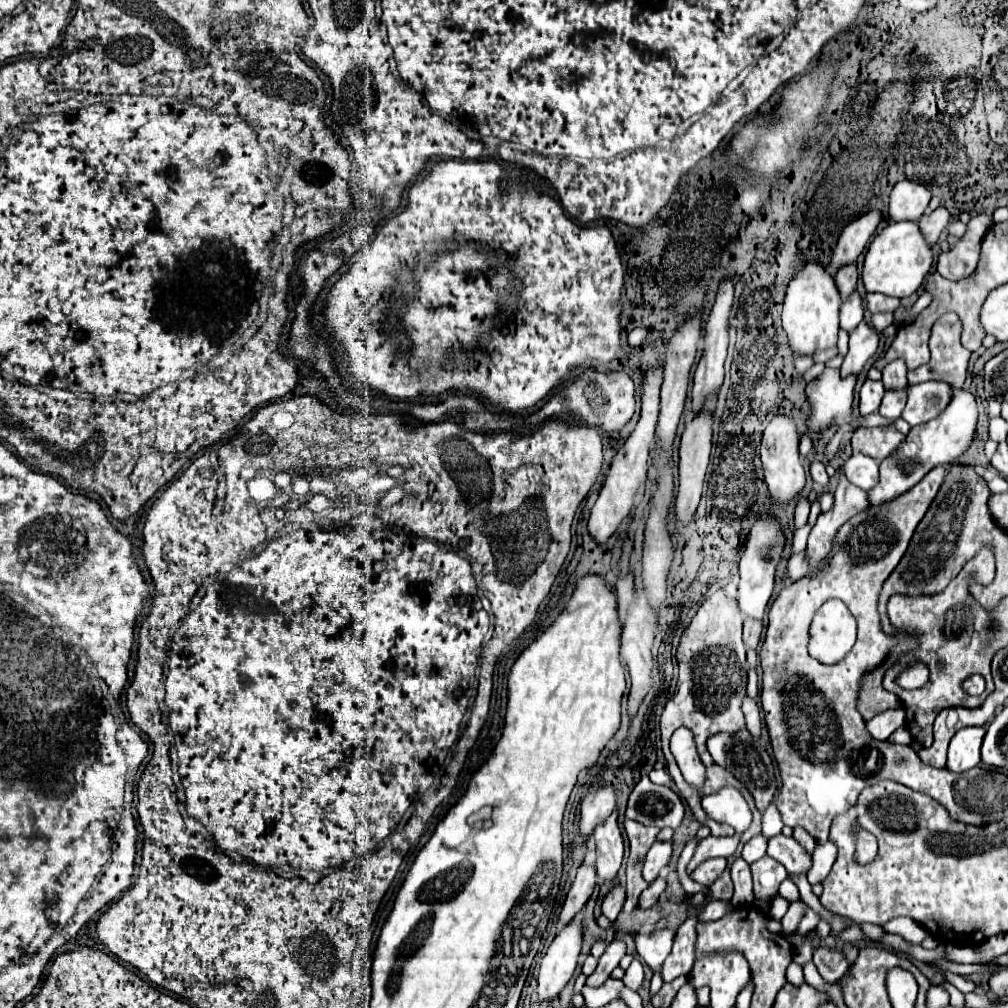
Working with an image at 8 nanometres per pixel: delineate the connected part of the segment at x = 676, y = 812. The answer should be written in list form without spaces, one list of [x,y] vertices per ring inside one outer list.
[[[643,776],[633,792],[629,794],[625,818],[641,822],[645,826],[657,828],[673,828],[677,830],[685,816],[685,806],[671,788],[653,784],[647,776]]]

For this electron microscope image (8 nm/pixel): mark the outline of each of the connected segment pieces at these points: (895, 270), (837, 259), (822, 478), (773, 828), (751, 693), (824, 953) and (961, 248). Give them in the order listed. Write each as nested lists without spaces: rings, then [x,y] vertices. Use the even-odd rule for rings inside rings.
[[[889,222],[889,226],[883,228],[871,242],[865,254],[861,278],[867,292],[905,298],[921,288],[925,276],[931,272],[931,266],[933,252],[931,246],[927,246],[917,222]]]
[[[871,210],[863,216],[859,216],[857,220],[853,220],[851,224],[847,224],[837,240],[831,264],[835,268],[841,268],[845,264],[855,262],[857,256],[865,250],[873,232],[877,230],[877,224],[881,222],[881,218],[883,218],[883,214],[879,210]]]
[[[819,460],[811,462],[811,478],[813,478],[817,484],[827,486],[829,476],[827,476],[827,472],[825,472],[825,464],[823,464],[823,462],[819,462]]]
[[[771,802],[769,808],[767,808],[765,814],[763,814],[763,834],[765,834],[767,838],[773,838],[775,834],[781,832],[781,828],[783,828],[783,822],[781,822],[779,810],[777,810],[777,806]]]
[[[753,668],[748,669],[747,695],[755,700],[759,699],[758,675]]]
[[[819,948],[813,952],[813,962],[827,982],[839,982],[847,972],[847,960],[837,950]]]
[[[987,214],[973,216],[967,224],[967,234],[949,250],[941,252],[937,260],[937,272],[949,280],[961,280],[975,272],[979,260],[979,248],[985,232],[991,228],[993,220]]]

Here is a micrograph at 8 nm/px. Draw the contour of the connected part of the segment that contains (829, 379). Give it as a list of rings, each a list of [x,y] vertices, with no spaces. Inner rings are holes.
[[[825,368],[819,378],[813,378],[807,384],[807,398],[811,402],[811,414],[807,418],[809,434],[855,420],[851,416],[855,380],[855,376],[843,378],[837,368]]]

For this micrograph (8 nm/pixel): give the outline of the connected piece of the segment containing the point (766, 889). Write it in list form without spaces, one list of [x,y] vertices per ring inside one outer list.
[[[771,856],[755,860],[751,864],[751,874],[753,874],[755,900],[765,900],[769,896],[775,896],[779,884],[787,878],[787,870]]]

